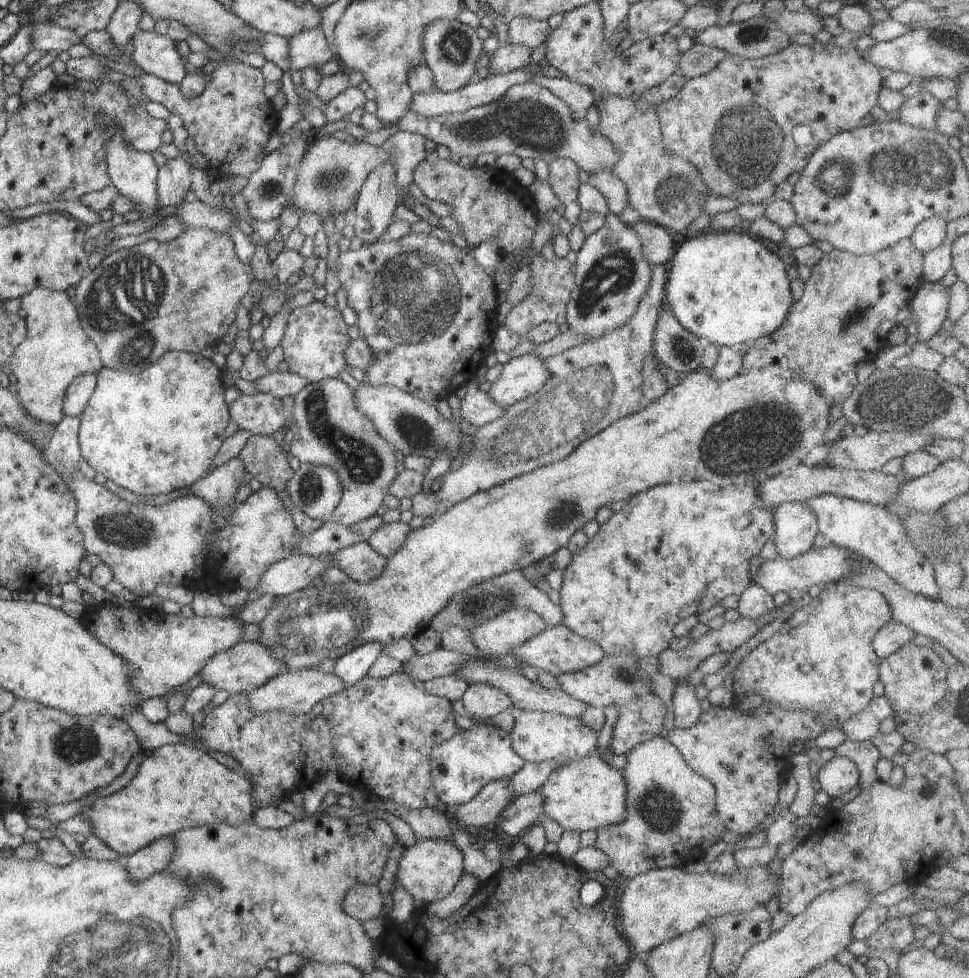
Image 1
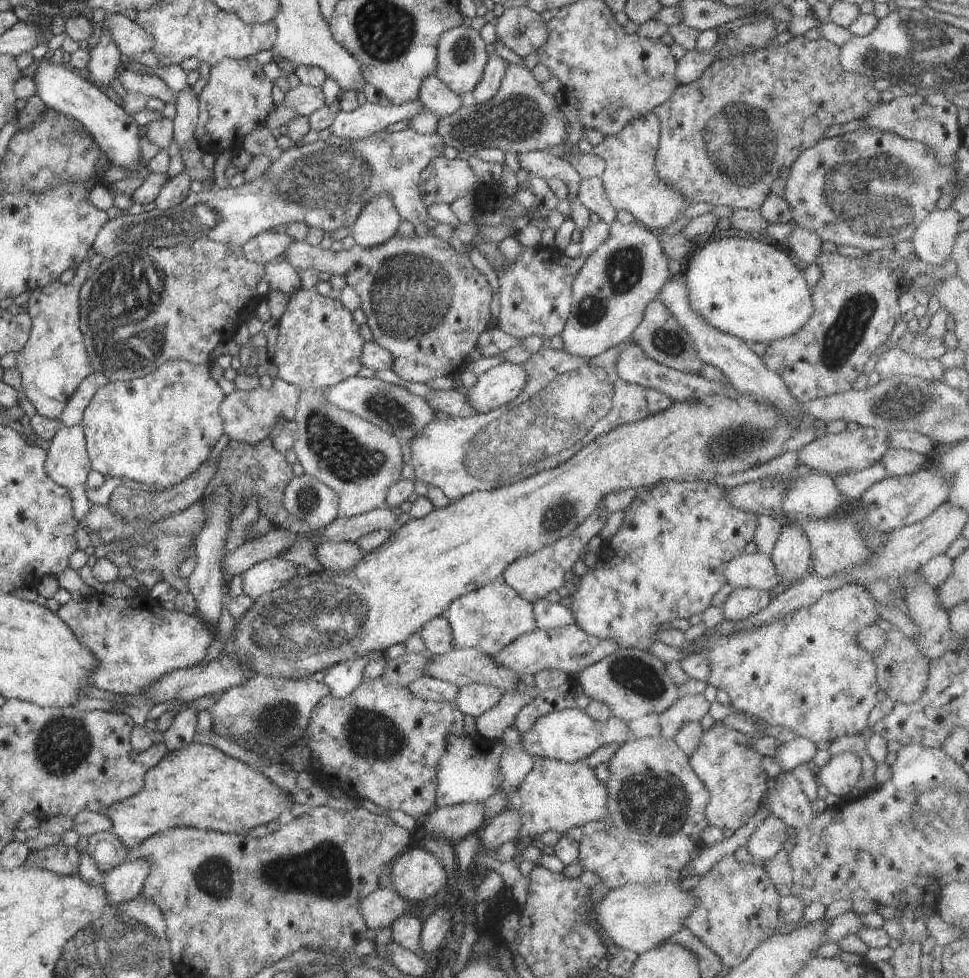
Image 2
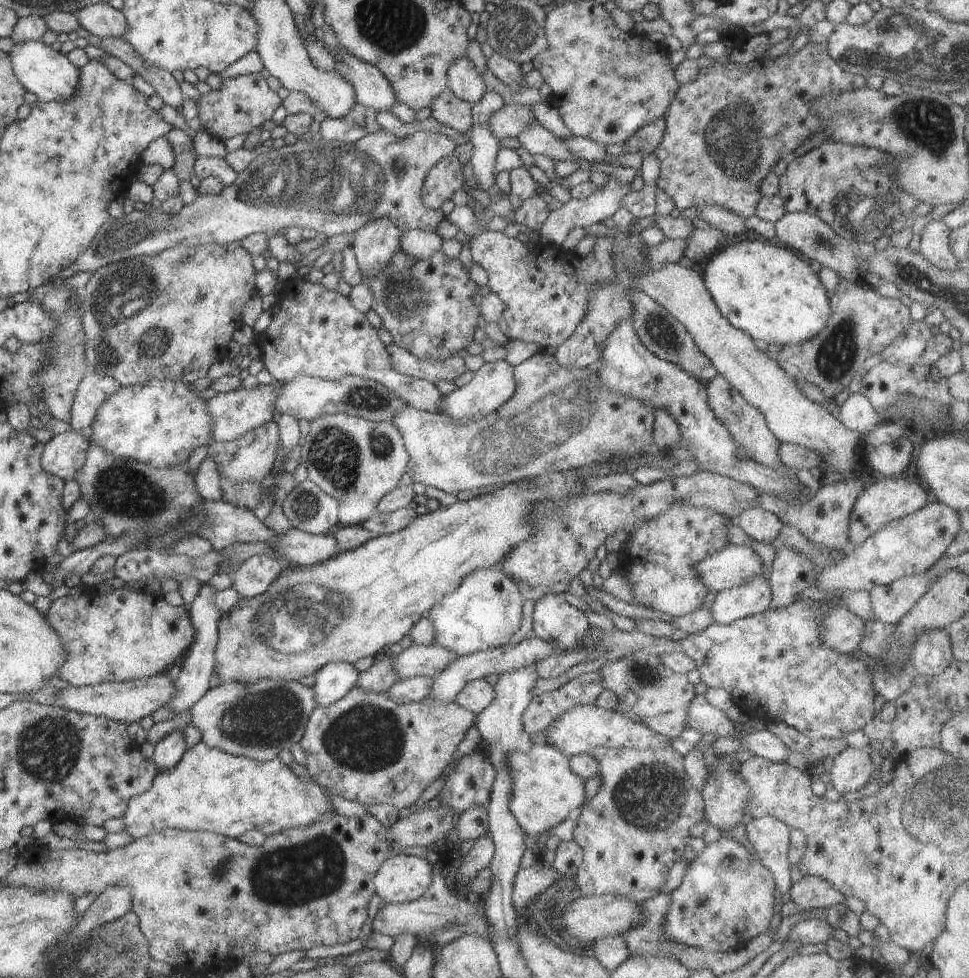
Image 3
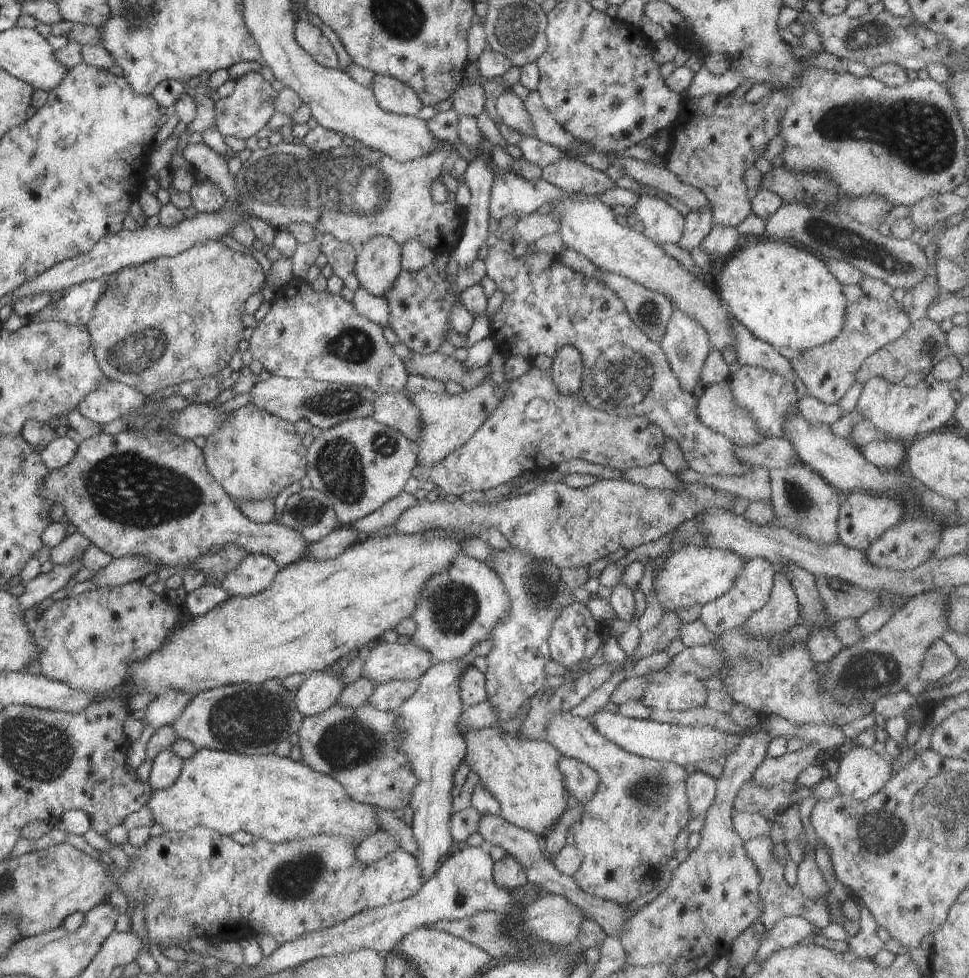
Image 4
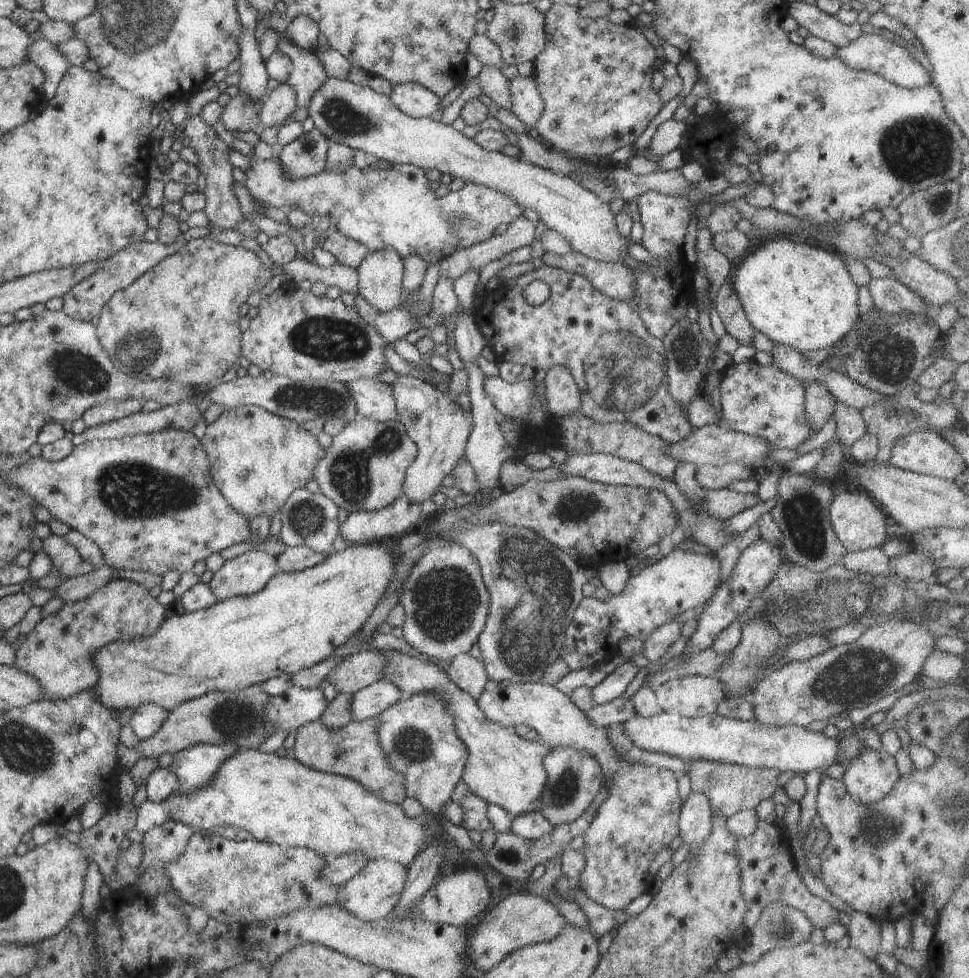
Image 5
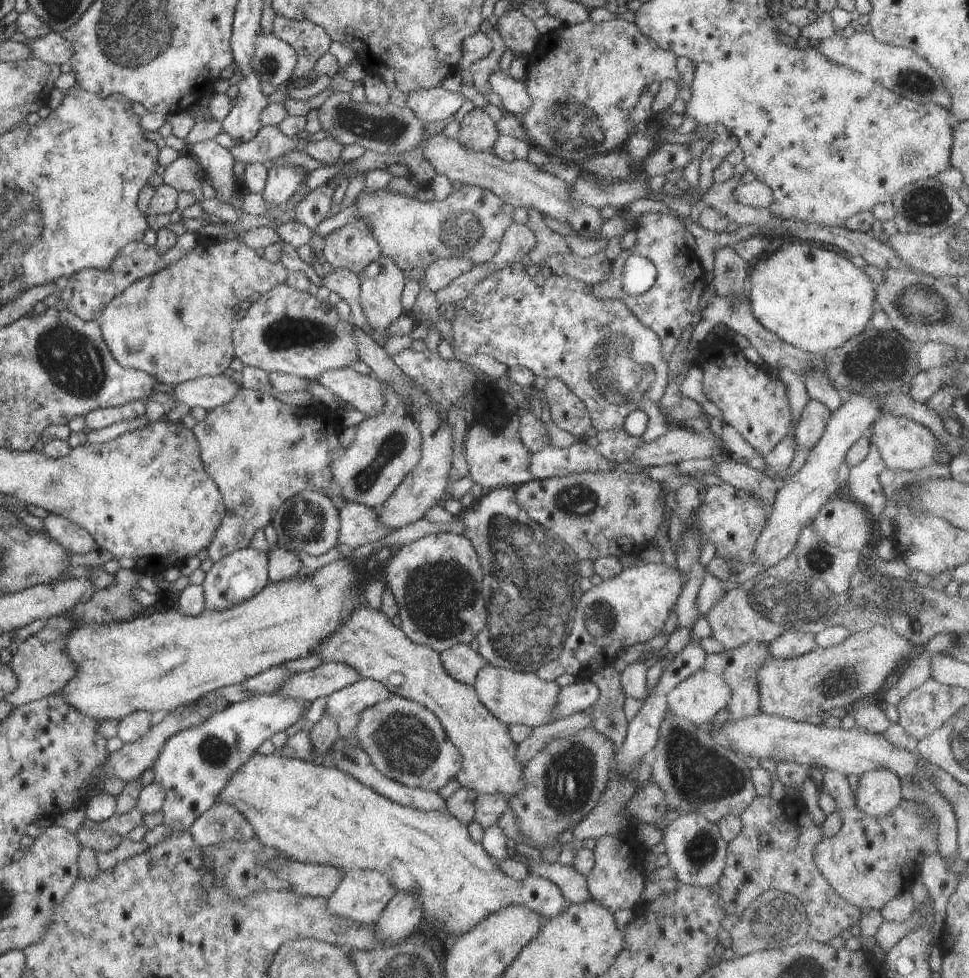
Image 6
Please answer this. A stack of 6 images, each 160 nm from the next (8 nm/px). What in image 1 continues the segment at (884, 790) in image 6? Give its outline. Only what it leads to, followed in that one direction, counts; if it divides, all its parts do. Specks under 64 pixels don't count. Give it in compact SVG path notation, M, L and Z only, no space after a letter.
M836 756L821 764L816 779L817 788L824 790L832 799L840 798L859 784L859 773L855 762Z

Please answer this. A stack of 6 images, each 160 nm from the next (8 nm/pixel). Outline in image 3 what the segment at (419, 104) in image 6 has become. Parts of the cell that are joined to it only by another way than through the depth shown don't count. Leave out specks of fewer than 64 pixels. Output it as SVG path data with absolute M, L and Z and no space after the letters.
M324 42L324 48L332 52L334 68L344 80L347 80L354 89L355 102L366 108L391 111L397 101L388 79L374 65L356 58L349 51L336 54Z

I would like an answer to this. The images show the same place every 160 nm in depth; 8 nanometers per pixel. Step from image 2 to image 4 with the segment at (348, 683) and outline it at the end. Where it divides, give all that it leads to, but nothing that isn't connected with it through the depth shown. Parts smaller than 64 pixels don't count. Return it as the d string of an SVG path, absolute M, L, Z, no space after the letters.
M330 668L308 675L295 692L298 712L309 717L328 710L338 702L344 687L341 674Z

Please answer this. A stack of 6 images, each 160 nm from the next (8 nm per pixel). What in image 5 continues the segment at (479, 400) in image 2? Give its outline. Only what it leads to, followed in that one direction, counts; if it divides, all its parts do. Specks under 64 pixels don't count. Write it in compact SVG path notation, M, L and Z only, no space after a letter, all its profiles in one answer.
M411 376L398 377L396 383L390 385L395 392L398 418L418 449L414 462L407 468L403 494L413 503L422 504L438 491L442 479L450 475L457 462L464 458L473 418L471 412L464 411L434 385Z

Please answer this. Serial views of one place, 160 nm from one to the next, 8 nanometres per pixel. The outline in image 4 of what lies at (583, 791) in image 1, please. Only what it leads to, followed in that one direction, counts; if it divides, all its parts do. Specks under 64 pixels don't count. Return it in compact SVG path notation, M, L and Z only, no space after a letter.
M496 726L469 730L463 734L463 737L467 746L465 762L478 774L479 782L498 801L499 814L510 824L543 837L545 832L548 832L558 822L560 816L569 807L571 800L561 770L558 768L561 757L558 750L546 740L520 740L508 734L501 734Z

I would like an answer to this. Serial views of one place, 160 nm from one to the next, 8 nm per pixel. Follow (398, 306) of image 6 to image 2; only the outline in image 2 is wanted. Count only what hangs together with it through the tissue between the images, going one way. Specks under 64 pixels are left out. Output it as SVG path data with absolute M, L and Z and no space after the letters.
M387 194L372 197L359 212L351 235L355 244L372 248L384 244L397 234L402 222L393 200Z

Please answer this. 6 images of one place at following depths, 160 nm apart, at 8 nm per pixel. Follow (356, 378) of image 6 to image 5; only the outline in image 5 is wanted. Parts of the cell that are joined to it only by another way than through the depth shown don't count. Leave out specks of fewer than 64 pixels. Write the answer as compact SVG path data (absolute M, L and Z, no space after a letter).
M356 379L345 384L353 396L358 414L378 422L398 421L393 388L378 379Z

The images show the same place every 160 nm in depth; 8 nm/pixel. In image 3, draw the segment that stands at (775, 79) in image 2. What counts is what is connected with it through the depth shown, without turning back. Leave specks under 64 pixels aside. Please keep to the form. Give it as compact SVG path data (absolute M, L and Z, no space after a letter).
M827 41L808 43L796 53L786 53L771 60L762 58L762 60L754 61L752 67L726 62L724 64L714 63L711 67L700 68L694 82L687 85L679 85L677 93L674 95L666 114L663 116L665 133L662 142L654 150L656 158L660 160L660 175L657 179L657 187L662 188L670 196L674 208L680 212L690 207L718 205L719 207L726 208L726 210L730 210L730 212L739 214L745 219L753 217L756 214L757 204L763 197L759 188L764 177L773 172L772 168L778 160L792 160L796 148L800 148L802 144L806 143L811 134L820 132L825 128L823 118L820 118L820 115L815 111L815 102L827 95L838 95L842 92L855 91L857 88L865 87L868 87L868 83L864 77L847 73L845 70L842 70L841 66L838 66L837 62L834 62L833 58L830 58Z

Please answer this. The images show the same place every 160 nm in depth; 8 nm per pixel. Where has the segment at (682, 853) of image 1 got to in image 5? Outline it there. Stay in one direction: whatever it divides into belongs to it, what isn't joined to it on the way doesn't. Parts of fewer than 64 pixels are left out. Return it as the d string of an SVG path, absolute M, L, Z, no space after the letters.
M489 680L476 703L488 720L500 726L531 726L550 750L570 747L588 753L599 764L607 797L583 834L586 866L576 881L579 887L599 905L623 911L638 896L653 891L657 878L650 873L650 864L657 852L675 846L680 836L679 776L671 770L623 759L610 742L607 730L594 726L584 711L552 685Z

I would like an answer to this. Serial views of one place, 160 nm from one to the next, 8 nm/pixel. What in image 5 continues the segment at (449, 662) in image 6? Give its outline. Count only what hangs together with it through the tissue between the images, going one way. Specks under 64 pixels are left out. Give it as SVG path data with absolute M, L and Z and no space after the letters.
M468 653L454 657L450 668L445 673L460 690L470 694L475 701L481 698L489 681L485 664Z

